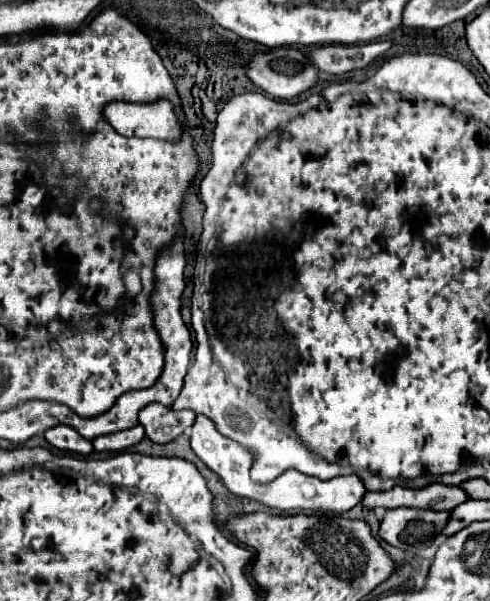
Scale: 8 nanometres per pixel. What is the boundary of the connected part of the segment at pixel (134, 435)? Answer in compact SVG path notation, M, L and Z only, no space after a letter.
M136 425L136 427L126 429L126 431L100 435L96 439L92 439L92 445L96 451L124 451L124 449L140 443L142 437L144 437L144 427Z

